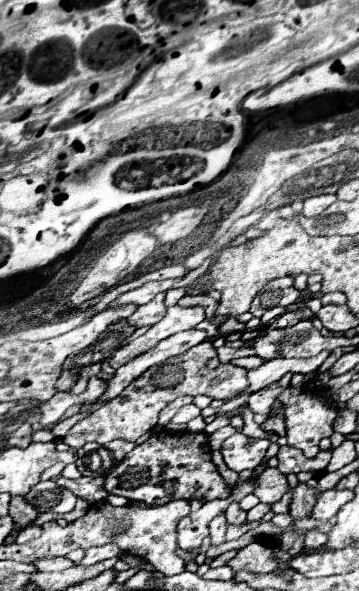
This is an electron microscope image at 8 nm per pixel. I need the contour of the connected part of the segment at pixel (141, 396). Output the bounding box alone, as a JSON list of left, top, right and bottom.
[62,340,248,450]

